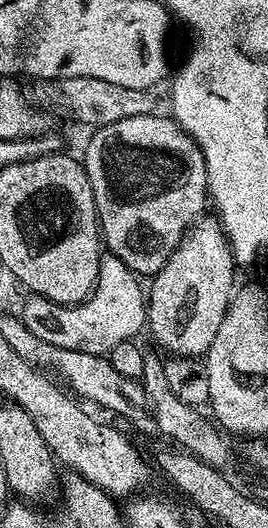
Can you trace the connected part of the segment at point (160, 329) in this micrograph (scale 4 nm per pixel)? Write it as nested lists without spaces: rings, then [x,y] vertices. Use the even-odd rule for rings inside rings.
[[[200,218],[187,229],[183,241],[175,248],[171,260],[165,264],[149,284],[147,296],[147,324],[149,332],[159,342],[164,353],[175,358],[199,358],[213,346],[213,338],[217,338],[217,330],[221,326],[221,318],[225,318],[231,297],[236,291],[235,271],[237,265],[231,252],[231,244],[223,233],[223,225],[218,219]]]

